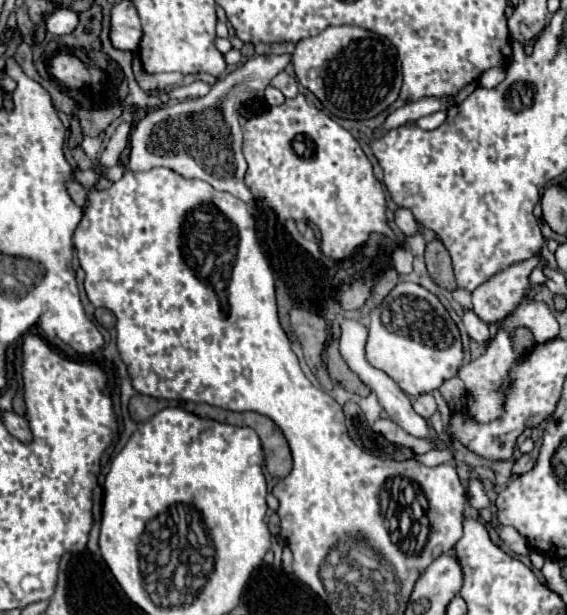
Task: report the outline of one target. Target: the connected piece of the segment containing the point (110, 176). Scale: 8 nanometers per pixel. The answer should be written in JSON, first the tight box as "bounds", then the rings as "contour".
{"bounds":[93,54,291,204],"contour":[[[269,54],[269,56],[253,56],[249,58],[245,64],[237,66],[233,72],[221,76],[209,90],[207,96],[203,98],[189,98],[185,102],[179,102],[175,106],[165,106],[165,108],[157,108],[157,110],[149,110],[147,116],[143,120],[139,120],[139,124],[135,126],[133,134],[131,134],[131,156],[129,156],[129,164],[125,166],[115,166],[115,168],[101,168],[99,164],[93,168],[93,172],[97,176],[105,176],[111,182],[117,182],[121,178],[121,174],[131,168],[131,170],[151,170],[155,166],[165,166],[171,168],[175,172],[179,172],[185,178],[199,178],[209,182],[215,190],[225,190],[241,200],[245,200],[247,204],[255,204],[255,196],[249,192],[249,188],[243,182],[243,174],[247,170],[247,162],[241,154],[241,126],[239,126],[239,108],[245,100],[253,98],[253,96],[263,96],[265,88],[271,84],[271,80],[285,70],[285,66],[291,62],[291,54]]]}

